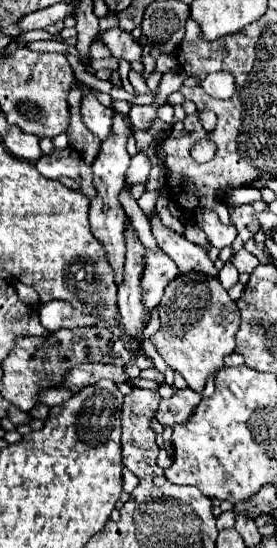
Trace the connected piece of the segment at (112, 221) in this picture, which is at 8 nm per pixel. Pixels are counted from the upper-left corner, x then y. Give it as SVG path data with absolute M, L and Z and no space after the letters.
M115 114L113 116L113 134L107 138L107 142L101 146L101 152L93 164L93 184L97 188L97 198L91 202L89 208L89 224L91 224L91 234L101 242L101 246L105 246L107 250L107 260L111 262L111 268L115 272L115 282L123 282L123 254L125 254L125 210L119 202L119 192L125 186L125 170L129 168L129 160L131 156L125 150L125 142L127 136L131 134L131 130L125 124L125 116L123 114Z

